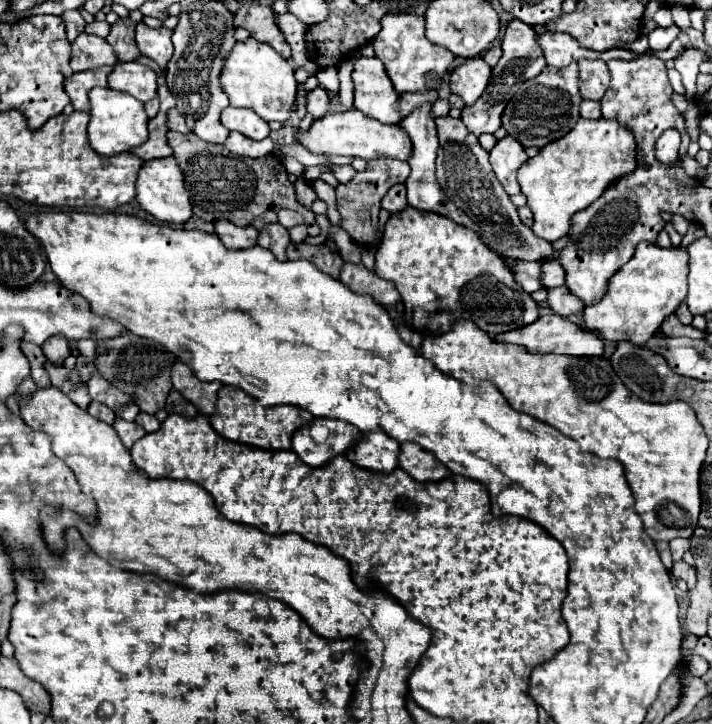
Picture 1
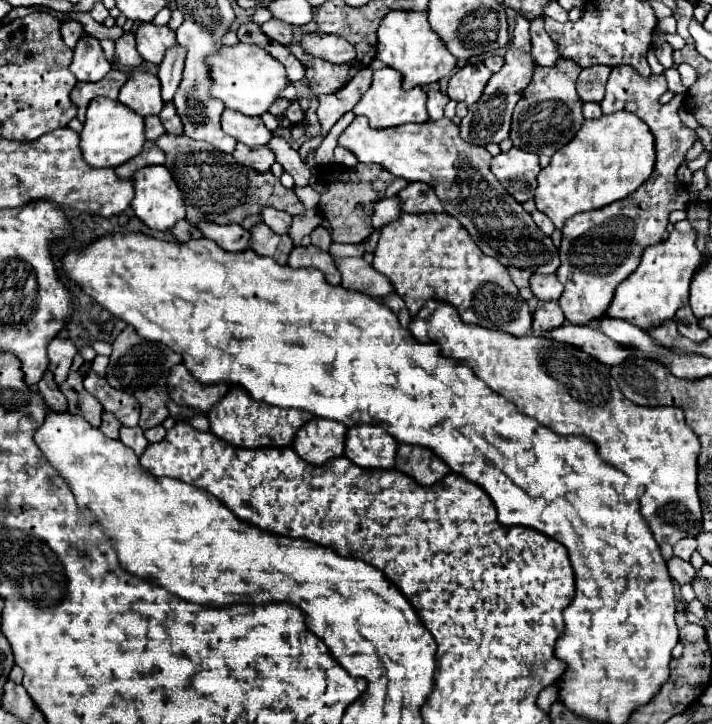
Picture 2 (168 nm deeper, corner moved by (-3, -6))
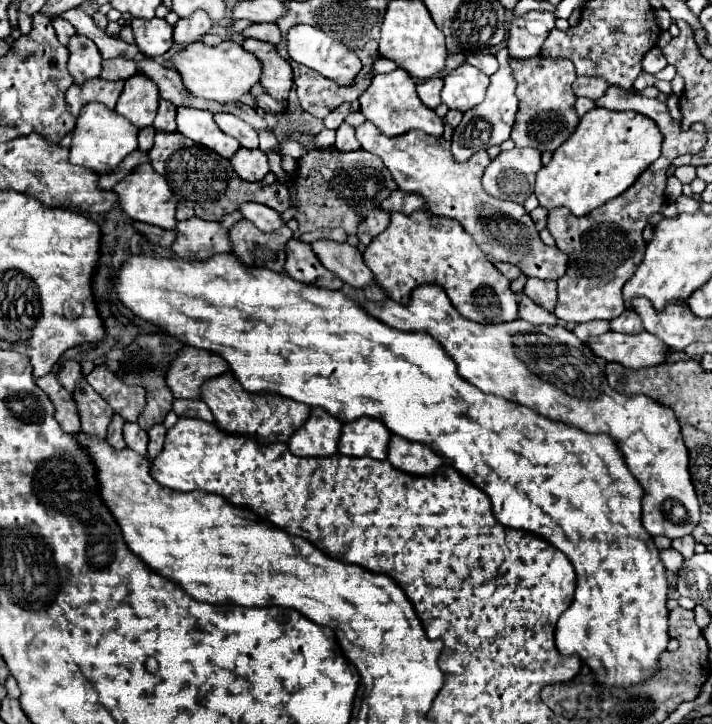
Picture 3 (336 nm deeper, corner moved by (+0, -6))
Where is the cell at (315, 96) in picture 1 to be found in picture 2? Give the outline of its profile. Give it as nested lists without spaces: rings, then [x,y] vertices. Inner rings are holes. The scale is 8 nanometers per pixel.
[[[293,100],[291,102],[291,106],[289,106],[289,110],[285,112],[285,118],[289,120],[289,122],[293,122],[293,124],[299,124],[299,122],[303,122],[305,120],[305,112],[303,112],[303,108],[297,104],[297,100]]]

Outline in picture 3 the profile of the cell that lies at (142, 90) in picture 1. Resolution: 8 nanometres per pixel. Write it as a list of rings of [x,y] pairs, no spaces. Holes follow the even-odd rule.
[[[136,74],[134,78],[126,80],[116,104],[116,112],[128,118],[136,128],[146,128],[154,122],[158,100],[158,86],[150,78]]]

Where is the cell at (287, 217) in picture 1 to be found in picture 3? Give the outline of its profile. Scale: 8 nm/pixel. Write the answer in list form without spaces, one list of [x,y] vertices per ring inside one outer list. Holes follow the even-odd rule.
[[[246,202],[238,208],[242,212],[242,216],[246,220],[250,220],[258,230],[262,232],[272,232],[272,230],[278,230],[284,222],[280,218],[280,214],[272,208],[266,208],[262,204],[254,204],[254,202]]]

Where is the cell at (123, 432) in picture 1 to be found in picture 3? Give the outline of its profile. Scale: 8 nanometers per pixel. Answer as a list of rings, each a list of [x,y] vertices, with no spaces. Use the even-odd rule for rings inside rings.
[[[124,424],[124,440],[128,444],[128,448],[132,448],[138,454],[146,454],[146,446],[148,446],[148,434],[138,426],[138,424]]]

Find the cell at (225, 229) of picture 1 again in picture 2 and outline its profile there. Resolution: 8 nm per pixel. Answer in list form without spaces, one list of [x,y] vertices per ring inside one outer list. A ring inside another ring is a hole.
[[[201,222],[199,230],[203,232],[205,238],[217,242],[223,250],[227,252],[243,252],[249,248],[249,238],[251,234],[241,228],[239,224],[213,224],[213,222]]]

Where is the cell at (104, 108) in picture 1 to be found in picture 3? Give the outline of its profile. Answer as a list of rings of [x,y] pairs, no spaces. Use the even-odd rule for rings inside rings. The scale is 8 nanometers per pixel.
[[[90,102],[80,110],[80,116],[76,118],[76,128],[72,136],[72,146],[70,146],[70,162],[90,168],[96,174],[108,174],[114,170],[130,152],[138,148],[138,128],[130,124],[126,118],[120,114],[108,110],[106,106],[98,102]]]

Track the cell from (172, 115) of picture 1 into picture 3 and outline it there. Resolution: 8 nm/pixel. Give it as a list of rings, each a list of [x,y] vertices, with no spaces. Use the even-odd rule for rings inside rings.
[[[160,100],[160,108],[154,120],[154,128],[174,132],[176,130],[176,106],[168,100]]]

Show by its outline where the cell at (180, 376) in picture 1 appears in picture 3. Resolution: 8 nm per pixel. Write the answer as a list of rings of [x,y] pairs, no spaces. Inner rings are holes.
[[[184,346],[170,362],[166,382],[174,398],[200,398],[200,386],[224,372],[228,372],[228,366],[226,360],[222,360],[218,354]]]

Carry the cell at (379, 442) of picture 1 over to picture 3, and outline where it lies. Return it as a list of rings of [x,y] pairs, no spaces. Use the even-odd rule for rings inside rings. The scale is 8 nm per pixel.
[[[362,416],[342,426],[338,452],[356,458],[368,456],[368,458],[384,460],[388,452],[388,440],[390,440],[390,430],[382,422]]]

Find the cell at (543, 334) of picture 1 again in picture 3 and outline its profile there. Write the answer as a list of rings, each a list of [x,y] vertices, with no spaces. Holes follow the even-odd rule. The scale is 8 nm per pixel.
[[[606,332],[588,340],[590,350],[606,362],[620,362],[624,368],[650,368],[664,364],[670,348],[648,332],[616,334]]]

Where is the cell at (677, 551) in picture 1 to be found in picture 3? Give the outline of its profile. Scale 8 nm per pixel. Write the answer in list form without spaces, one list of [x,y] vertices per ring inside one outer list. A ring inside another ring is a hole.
[[[682,536],[682,538],[676,538],[672,540],[672,548],[676,548],[684,558],[690,558],[694,554],[694,538],[692,536]]]

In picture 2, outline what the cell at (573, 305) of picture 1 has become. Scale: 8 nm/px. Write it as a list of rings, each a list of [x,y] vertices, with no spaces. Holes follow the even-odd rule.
[[[557,300],[539,302],[537,312],[533,314],[533,332],[541,334],[547,330],[553,330],[553,328],[561,326],[563,320],[565,320],[565,316],[563,316],[563,310]]]

